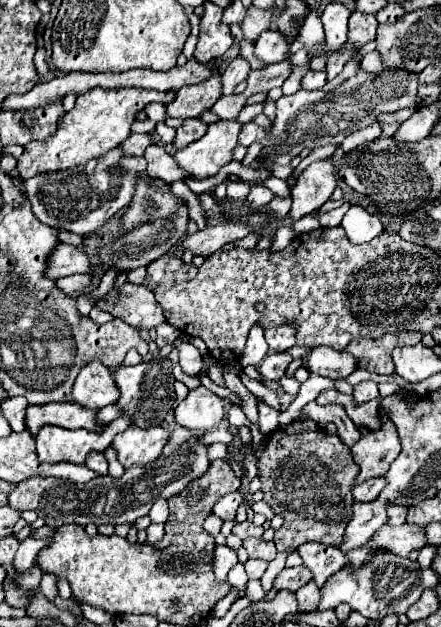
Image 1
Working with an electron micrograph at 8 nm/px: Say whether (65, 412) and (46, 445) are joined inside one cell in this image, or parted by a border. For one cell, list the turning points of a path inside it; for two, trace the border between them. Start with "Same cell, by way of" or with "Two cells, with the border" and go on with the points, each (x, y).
Two cells, with the border (34, 437), (47, 424), (57, 425), (69, 430), (85, 429), (98, 433), (101, 433), (106, 425)

